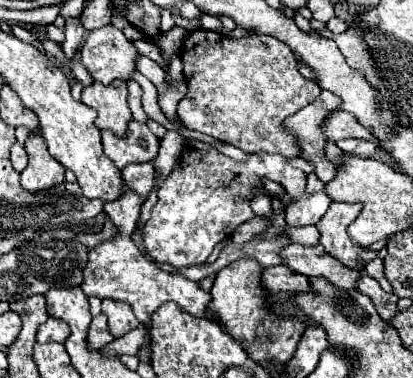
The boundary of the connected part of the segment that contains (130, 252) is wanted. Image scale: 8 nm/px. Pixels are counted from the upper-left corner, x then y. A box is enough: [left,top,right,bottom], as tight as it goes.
[81,189,211,323]

